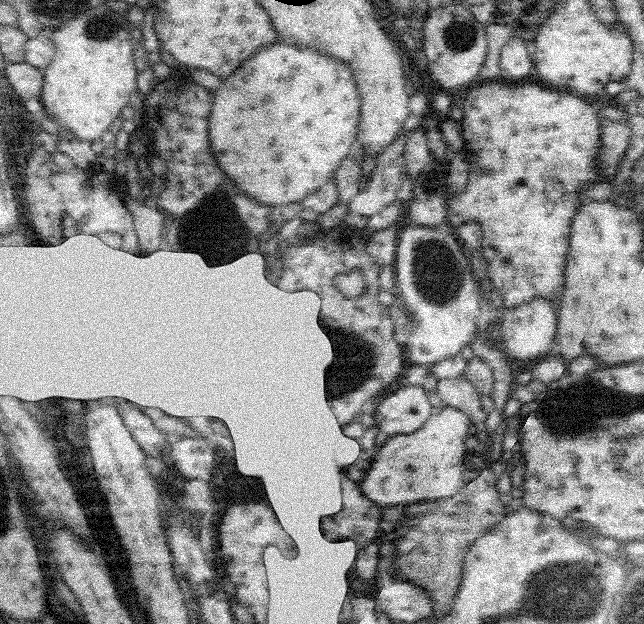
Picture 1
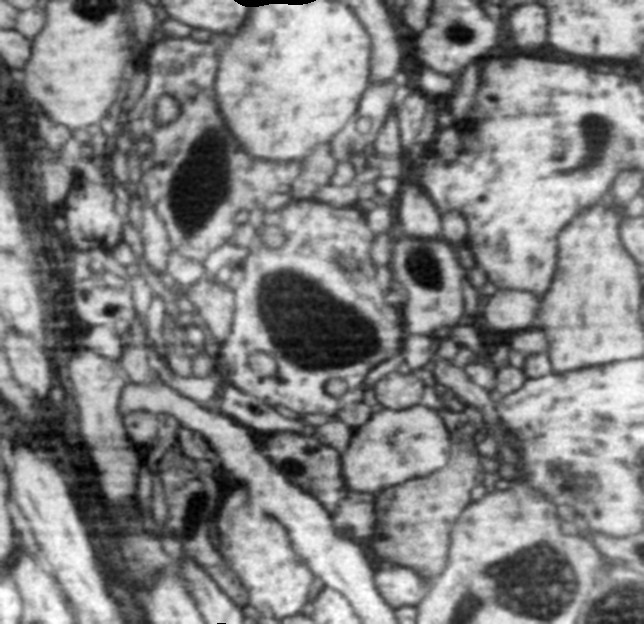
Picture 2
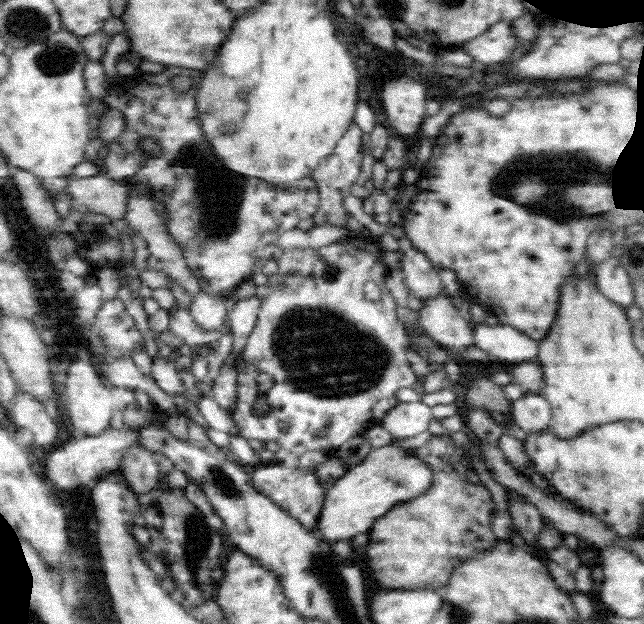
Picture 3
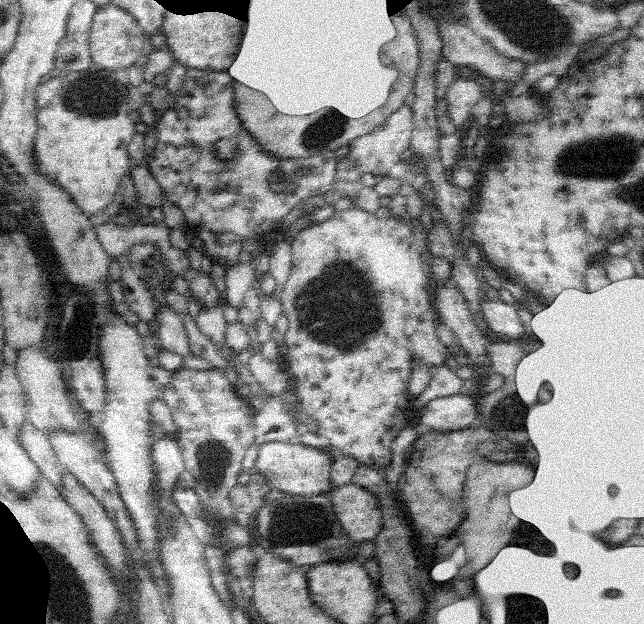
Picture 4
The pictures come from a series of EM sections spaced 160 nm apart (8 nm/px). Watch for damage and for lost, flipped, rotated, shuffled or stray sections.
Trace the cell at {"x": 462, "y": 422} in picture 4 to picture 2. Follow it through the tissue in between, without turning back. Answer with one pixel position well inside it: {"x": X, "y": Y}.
{"x": 397, "y": 391}

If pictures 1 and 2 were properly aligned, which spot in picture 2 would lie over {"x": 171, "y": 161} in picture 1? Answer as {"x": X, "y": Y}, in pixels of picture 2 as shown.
{"x": 166, "y": 124}

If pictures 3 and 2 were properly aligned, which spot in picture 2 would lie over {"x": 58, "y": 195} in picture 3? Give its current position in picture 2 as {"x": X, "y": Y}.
{"x": 61, "y": 160}

